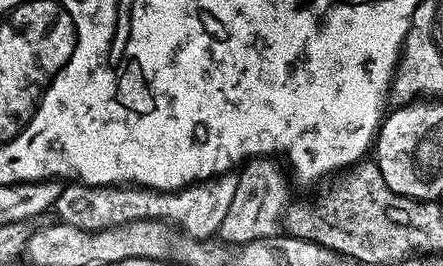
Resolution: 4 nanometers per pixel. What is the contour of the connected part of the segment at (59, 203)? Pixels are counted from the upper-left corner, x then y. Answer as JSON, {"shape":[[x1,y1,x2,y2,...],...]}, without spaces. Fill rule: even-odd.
{"shape":[[226,174,201,180,178,192,155,192,151,188,136,186,110,186,92,188,89,184,69,182,62,187,59,198,53,203,56,219,88,232,98,232,111,226,127,224,133,220,162,220,176,226,186,237,207,240,216,237,223,226,223,218,235,198,237,176]]}

